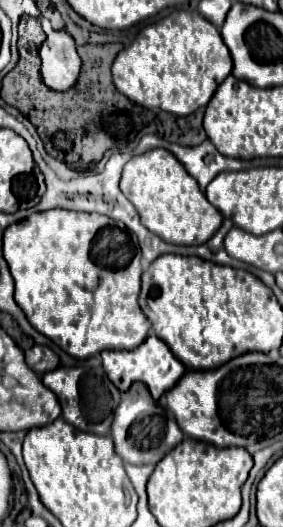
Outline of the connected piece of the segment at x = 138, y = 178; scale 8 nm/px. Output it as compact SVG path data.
M154 148L140 156L134 156L124 166L120 190L138 210L142 224L150 232L172 244L204 244L208 242L208 238L212 238L212 234L216 234L224 220L222 214L202 194L198 182L188 176L184 166L164 148Z

